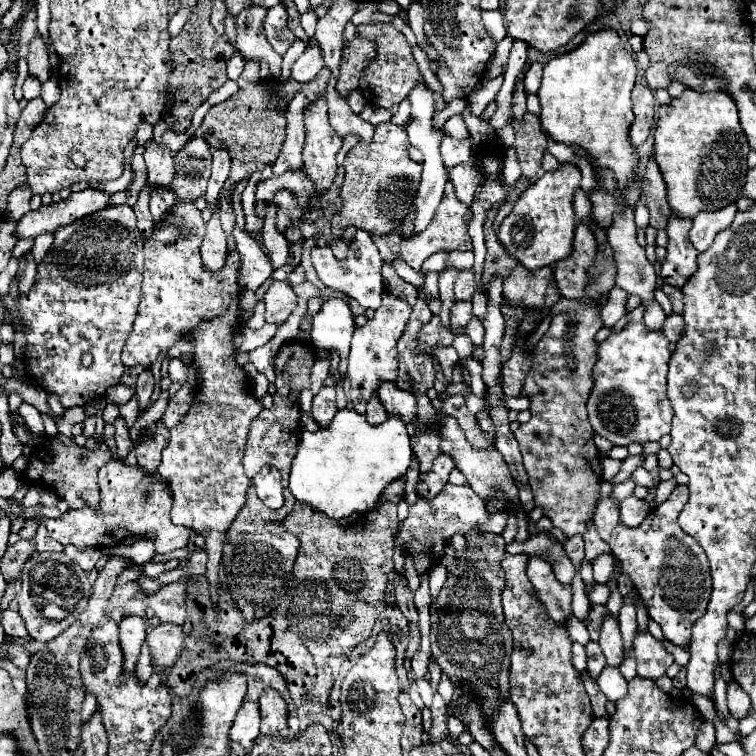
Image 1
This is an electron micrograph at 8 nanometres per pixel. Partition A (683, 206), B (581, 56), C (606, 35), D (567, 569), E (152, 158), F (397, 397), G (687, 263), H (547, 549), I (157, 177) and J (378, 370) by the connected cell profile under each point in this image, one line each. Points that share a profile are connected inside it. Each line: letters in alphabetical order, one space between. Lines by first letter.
A
B C
D H
E I
F
G
J

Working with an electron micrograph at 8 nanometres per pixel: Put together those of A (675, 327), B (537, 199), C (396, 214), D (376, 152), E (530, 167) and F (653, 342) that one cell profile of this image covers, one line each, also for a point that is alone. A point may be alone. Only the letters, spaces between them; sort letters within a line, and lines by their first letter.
A
B
C D
E
F

